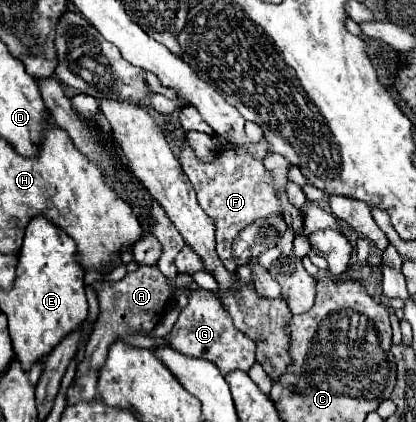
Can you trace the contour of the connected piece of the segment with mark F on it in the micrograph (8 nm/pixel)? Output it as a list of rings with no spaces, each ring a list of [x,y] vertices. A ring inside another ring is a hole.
[[[180,141],[180,163],[184,173],[188,175],[190,183],[196,187],[198,203],[214,219],[216,227],[216,243],[218,243],[218,255],[226,269],[232,273],[236,271],[236,263],[232,261],[232,241],[234,237],[248,227],[254,219],[270,217],[272,213],[280,213],[280,199],[276,197],[276,187],[270,177],[270,173],[264,169],[262,161],[252,159],[244,147],[230,145],[226,151],[222,151],[212,163],[200,163],[194,155],[194,151],[186,145],[186,141]]]

